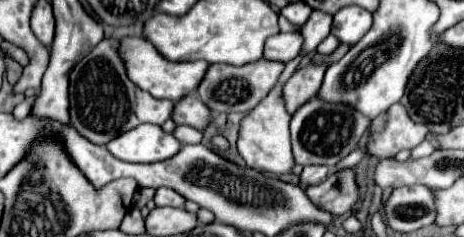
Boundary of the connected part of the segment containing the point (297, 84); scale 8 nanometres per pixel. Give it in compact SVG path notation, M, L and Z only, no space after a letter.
M307 61L303 67L299 67L291 79L283 87L285 95L285 107L293 115L301 105L305 105L309 99L313 99L321 87L323 75L325 75L327 63L313 63Z

